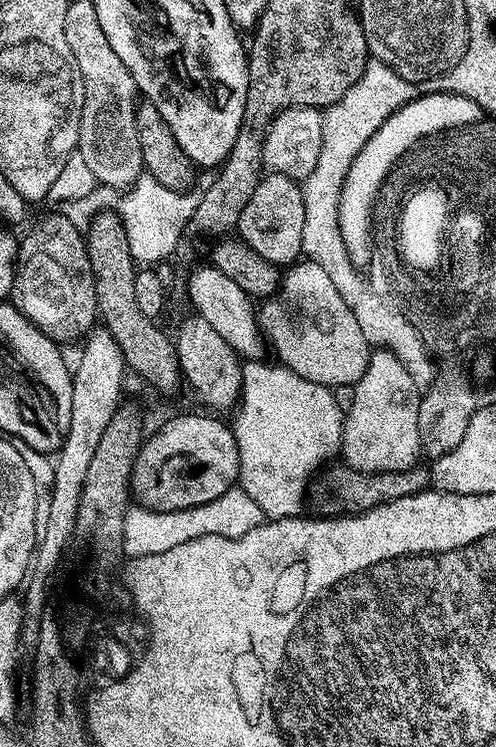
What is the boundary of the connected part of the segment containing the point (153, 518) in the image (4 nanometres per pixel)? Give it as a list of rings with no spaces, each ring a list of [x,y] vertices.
[[[233,490],[214,498],[214,502],[206,502],[197,508],[183,508],[177,512],[152,512],[139,506],[129,507],[124,513],[124,547],[129,557],[162,554],[162,550],[170,550],[174,546],[182,546],[182,542],[190,542],[203,536],[225,536],[234,538],[254,530],[265,523],[266,517],[257,502],[241,490]]]

